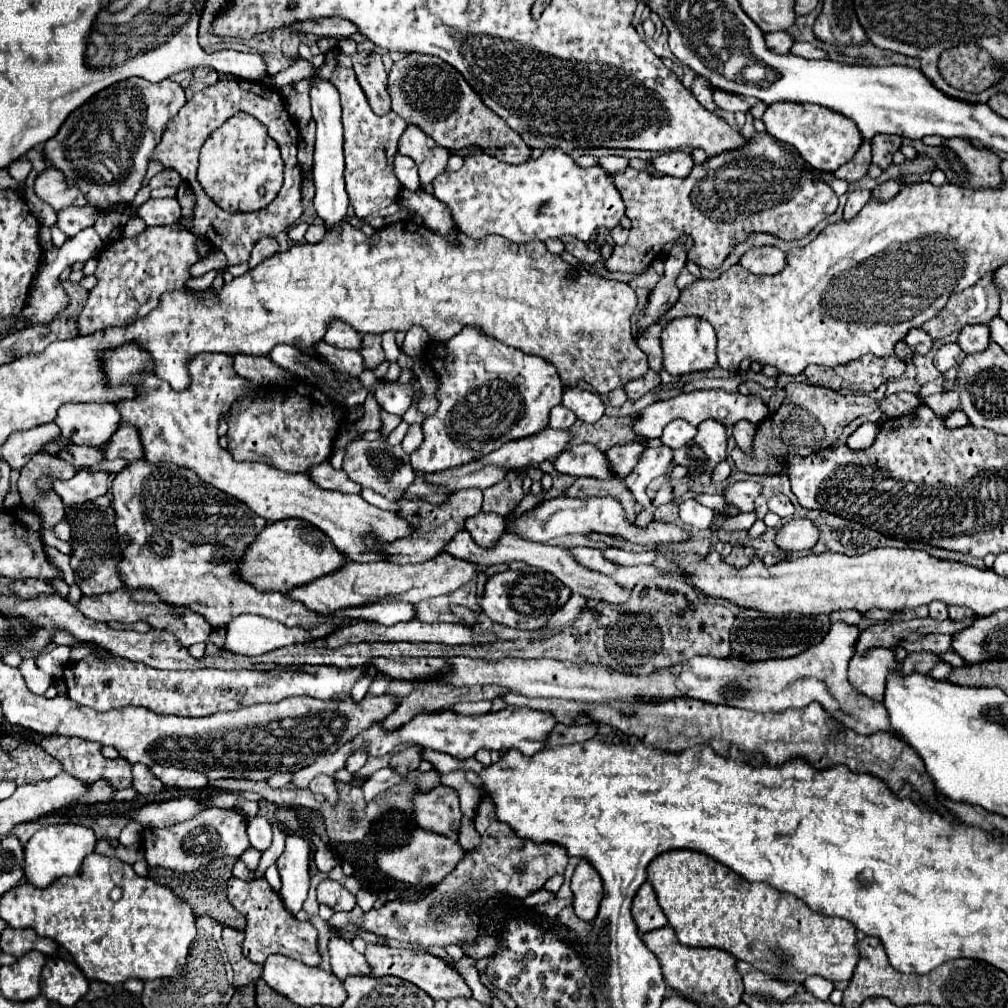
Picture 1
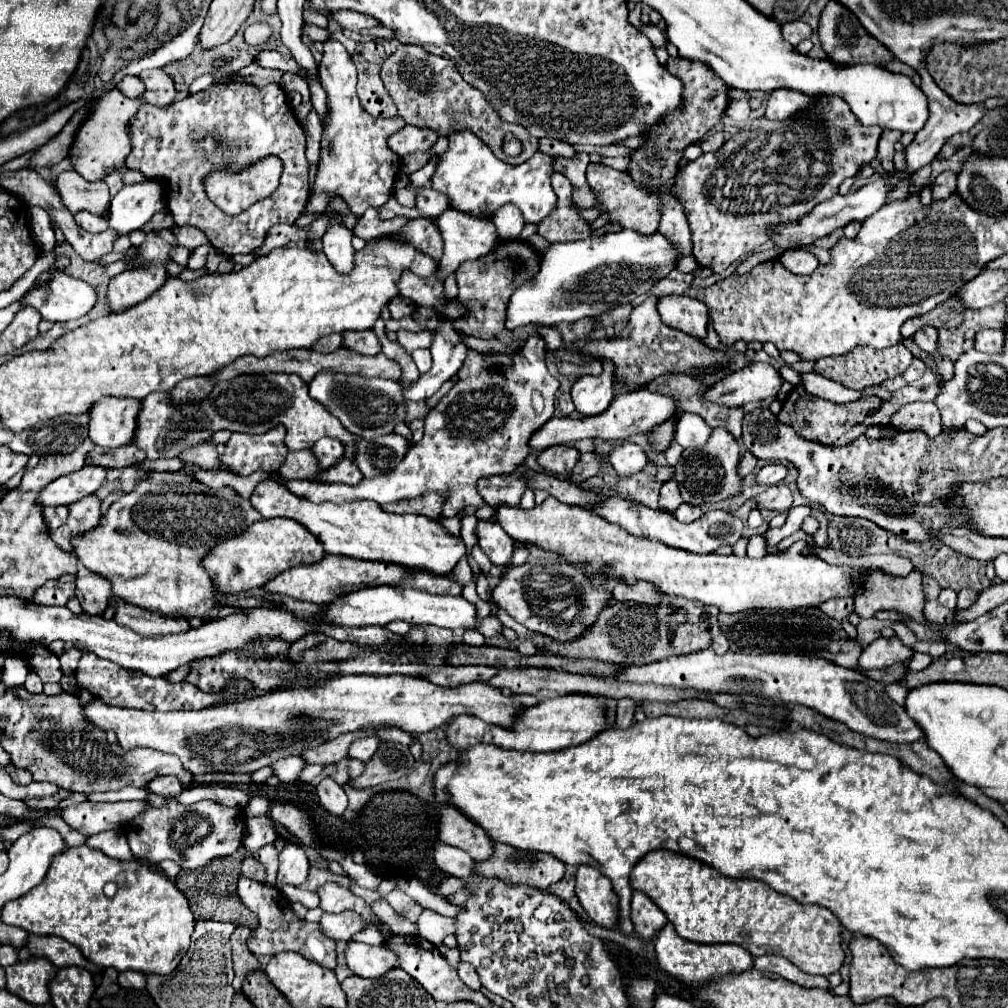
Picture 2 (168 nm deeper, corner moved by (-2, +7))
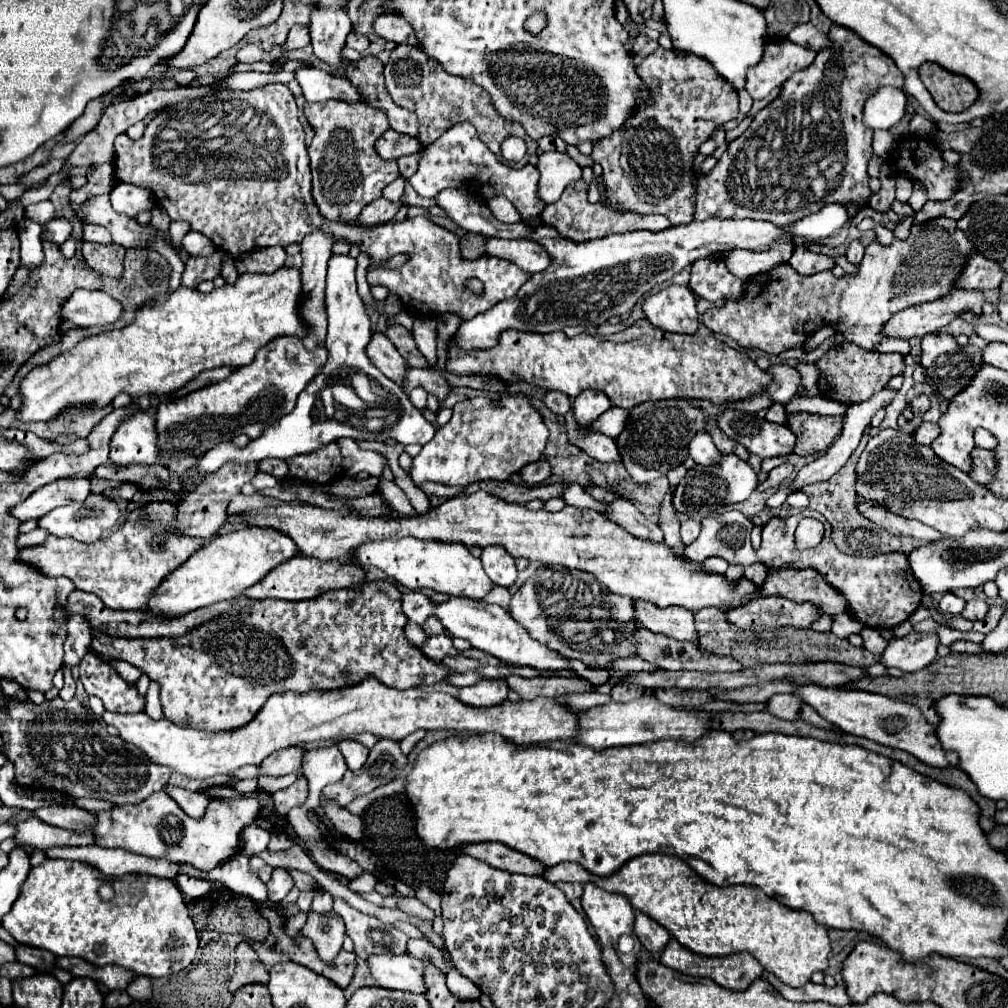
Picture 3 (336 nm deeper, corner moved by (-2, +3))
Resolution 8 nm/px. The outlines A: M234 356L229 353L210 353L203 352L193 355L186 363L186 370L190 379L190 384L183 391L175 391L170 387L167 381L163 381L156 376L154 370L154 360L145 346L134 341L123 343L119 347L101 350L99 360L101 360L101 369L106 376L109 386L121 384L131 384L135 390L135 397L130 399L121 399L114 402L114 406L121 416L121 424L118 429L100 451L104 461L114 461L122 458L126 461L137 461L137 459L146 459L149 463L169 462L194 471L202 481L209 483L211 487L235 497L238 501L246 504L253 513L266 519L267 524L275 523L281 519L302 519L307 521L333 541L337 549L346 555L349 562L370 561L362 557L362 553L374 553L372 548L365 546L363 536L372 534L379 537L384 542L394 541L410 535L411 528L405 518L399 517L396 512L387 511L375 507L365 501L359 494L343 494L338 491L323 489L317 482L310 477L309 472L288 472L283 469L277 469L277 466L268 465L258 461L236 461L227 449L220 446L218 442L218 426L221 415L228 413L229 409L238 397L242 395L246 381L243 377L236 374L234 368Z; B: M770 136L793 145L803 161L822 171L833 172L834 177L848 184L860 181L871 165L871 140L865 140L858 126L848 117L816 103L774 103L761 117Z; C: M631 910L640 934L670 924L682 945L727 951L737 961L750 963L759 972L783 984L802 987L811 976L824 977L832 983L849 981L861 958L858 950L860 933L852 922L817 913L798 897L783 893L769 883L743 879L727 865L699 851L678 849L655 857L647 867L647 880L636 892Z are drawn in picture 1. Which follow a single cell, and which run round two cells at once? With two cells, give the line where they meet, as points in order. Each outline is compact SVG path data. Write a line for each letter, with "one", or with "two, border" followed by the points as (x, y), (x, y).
A: two, border (120, 424), (129, 423), (137, 430), (143, 457)
B: two, border (863, 139), (853, 155), (832, 171)
C: two, border (647, 879), (653, 888), (659, 907), (668, 923)

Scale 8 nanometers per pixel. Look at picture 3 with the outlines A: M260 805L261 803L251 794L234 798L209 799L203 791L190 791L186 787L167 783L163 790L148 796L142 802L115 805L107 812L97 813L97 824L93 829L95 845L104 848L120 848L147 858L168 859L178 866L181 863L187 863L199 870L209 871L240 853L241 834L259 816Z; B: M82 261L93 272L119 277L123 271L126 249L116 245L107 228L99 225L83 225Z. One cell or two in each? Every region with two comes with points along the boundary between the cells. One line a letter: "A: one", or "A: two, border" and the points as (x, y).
A: two, border (162, 791), (193, 817), (199, 817), (204, 813), (210, 799)
B: two, border (113, 241), (106, 244), (85, 242)

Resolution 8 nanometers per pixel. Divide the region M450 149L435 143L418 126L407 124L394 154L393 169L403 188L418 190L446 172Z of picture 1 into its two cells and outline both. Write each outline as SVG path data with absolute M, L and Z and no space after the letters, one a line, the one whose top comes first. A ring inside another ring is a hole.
M407 124L404 134L398 142L397 152L409 156L419 169L419 185L421 188L433 184L436 177L446 172L450 149L435 143L418 126Z
M396 152L393 158L393 169L396 178L400 180L403 188L410 190L418 190L419 185L419 169L409 156Z

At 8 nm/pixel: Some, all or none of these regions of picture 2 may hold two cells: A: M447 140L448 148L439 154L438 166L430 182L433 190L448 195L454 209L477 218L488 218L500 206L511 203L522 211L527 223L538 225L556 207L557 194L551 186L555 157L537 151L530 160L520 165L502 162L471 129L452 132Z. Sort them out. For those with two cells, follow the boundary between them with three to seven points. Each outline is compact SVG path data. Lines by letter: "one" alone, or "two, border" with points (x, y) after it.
A: one

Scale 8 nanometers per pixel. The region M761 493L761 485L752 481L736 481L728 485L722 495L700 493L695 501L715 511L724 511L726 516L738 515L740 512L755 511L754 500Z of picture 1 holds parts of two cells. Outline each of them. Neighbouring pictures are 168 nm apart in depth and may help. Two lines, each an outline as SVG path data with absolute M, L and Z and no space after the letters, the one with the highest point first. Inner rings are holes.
M736 481L728 485L722 497L730 507L736 507L740 512L755 511L754 500L761 493L761 485L752 481Z
M700 493L699 495L697 494L695 496L694 500L701 503L701 505L704 505L704 507L712 509L714 512L724 511L727 517L731 517L732 515L738 515L738 513L740 513L740 511L738 511L736 507L730 507L730 505L728 505L726 501L724 501L724 498L721 495L709 495Z

